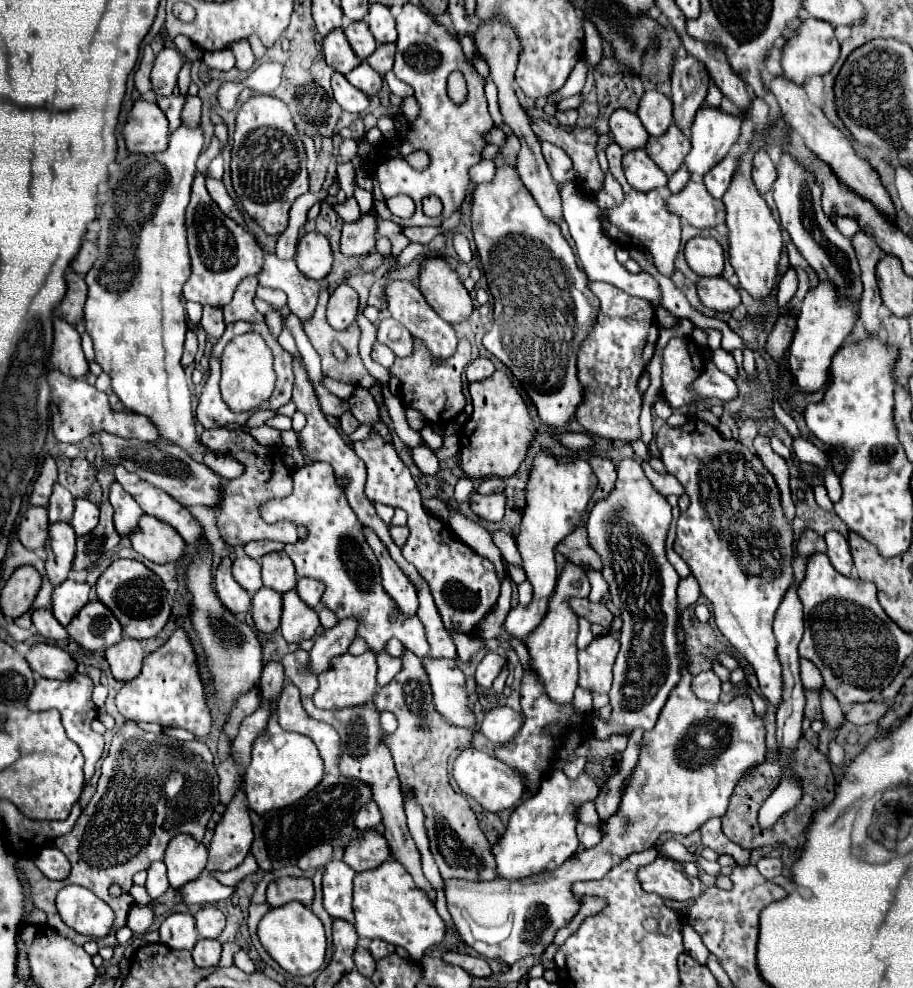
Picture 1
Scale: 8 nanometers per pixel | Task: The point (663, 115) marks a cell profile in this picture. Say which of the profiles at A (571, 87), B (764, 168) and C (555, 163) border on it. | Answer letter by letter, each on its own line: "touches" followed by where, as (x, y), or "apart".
A: apart
B: apart
C: apart

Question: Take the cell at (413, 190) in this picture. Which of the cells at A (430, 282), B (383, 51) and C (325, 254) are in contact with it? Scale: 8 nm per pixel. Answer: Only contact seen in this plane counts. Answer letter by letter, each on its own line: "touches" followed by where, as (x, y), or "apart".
A: apart
B: touches (394, 56)
C: apart

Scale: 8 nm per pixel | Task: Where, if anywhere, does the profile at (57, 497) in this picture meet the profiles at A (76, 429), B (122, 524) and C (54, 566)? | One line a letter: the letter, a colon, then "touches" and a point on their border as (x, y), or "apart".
A: apart
B: apart
C: touches (59, 521)

